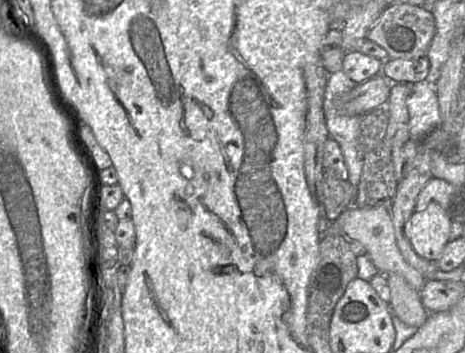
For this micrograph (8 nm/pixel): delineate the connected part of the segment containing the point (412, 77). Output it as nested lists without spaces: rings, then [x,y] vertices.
[[[427,55],[418,58],[388,59],[382,74],[393,83],[416,83],[426,81],[429,72]]]

